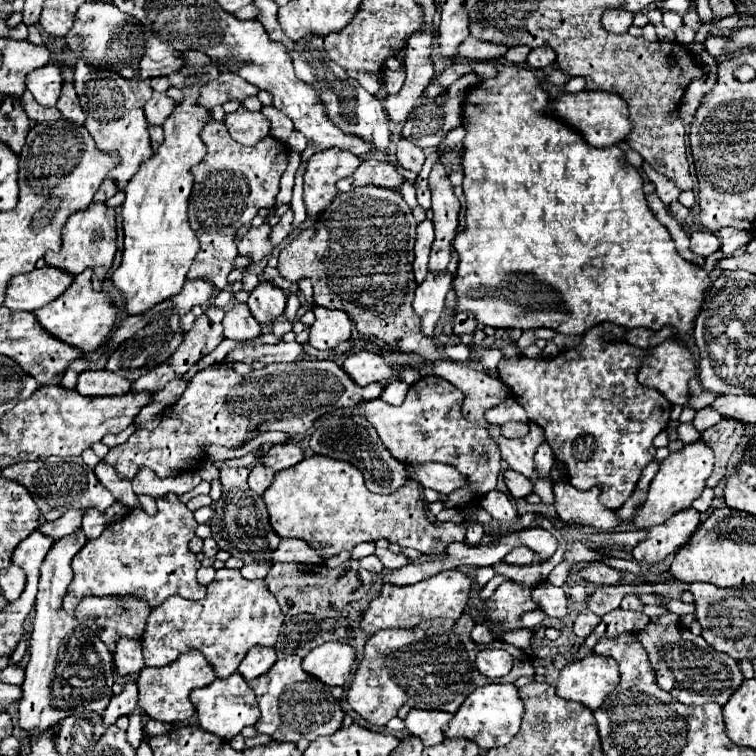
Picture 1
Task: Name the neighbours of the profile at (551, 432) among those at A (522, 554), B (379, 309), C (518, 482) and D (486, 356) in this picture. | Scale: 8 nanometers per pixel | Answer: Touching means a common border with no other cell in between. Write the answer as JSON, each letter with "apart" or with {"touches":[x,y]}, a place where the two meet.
{"A":"apart","B":{"touches":[507,386]},"C":"apart","D":{"touches":[497,365]}}

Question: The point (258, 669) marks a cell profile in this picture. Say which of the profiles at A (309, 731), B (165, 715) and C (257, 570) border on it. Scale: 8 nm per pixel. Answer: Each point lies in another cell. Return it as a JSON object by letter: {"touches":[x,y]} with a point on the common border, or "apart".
{"A":{"touches":[264,672]},"B":"apart","C":"apart"}

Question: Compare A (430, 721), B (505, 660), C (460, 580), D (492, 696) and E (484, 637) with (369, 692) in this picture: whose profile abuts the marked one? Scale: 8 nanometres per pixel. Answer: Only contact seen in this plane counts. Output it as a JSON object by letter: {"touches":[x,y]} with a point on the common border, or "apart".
{"A":{"touches":[433,709]},"B":{"touches":[477,667]},"C":{"touches":[417,623]},"D":{"touches":[469,694]},"E":{"touches":[473,639]}}

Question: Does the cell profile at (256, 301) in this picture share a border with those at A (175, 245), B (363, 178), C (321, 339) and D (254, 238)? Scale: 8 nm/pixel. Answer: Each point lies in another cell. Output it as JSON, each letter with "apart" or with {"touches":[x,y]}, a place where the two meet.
{"A":"apart","B":"apart","C":"apart","D":"apart"}

